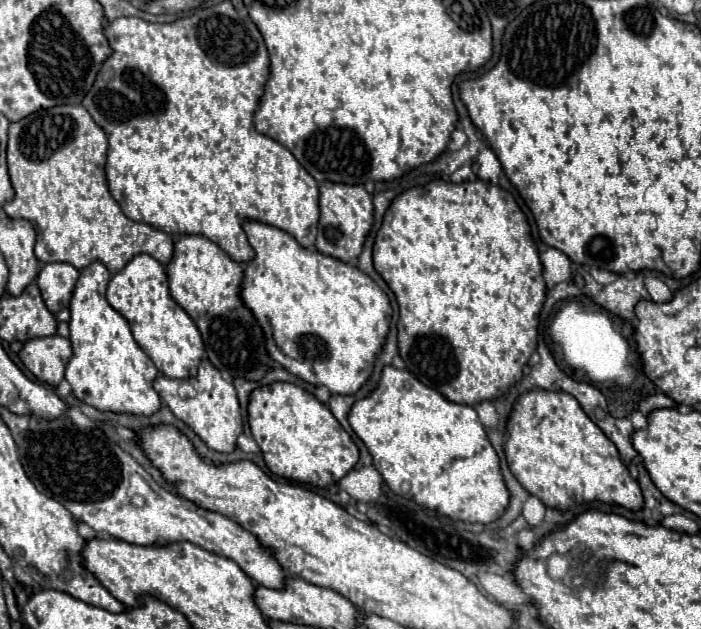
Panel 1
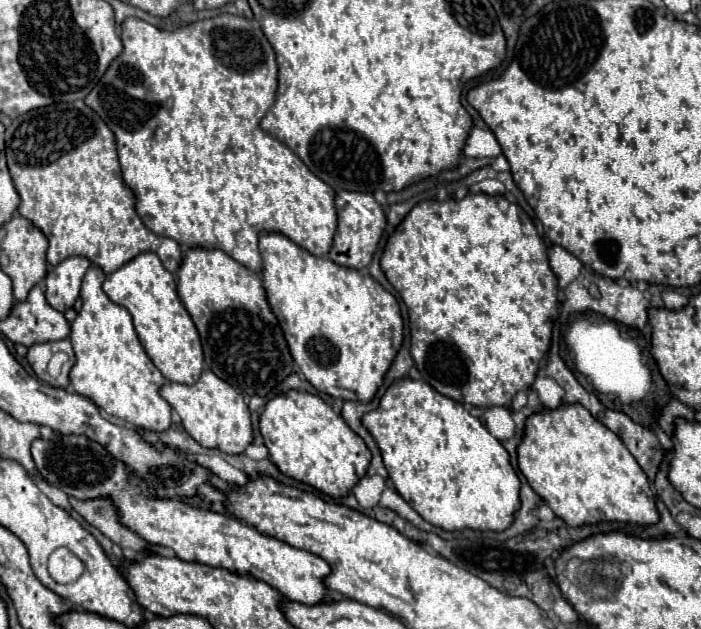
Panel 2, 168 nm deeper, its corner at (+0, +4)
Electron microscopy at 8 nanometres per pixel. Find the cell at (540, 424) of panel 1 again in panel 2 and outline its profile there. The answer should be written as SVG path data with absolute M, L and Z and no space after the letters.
M580 403L542 409L526 419L522 443L516 449L518 469L546 505L568 525L588 521L620 521L652 525L658 521L654 493L636 459L616 433L596 421Z

